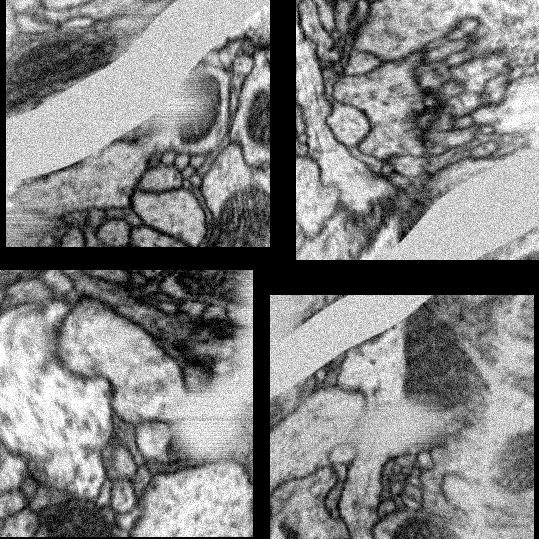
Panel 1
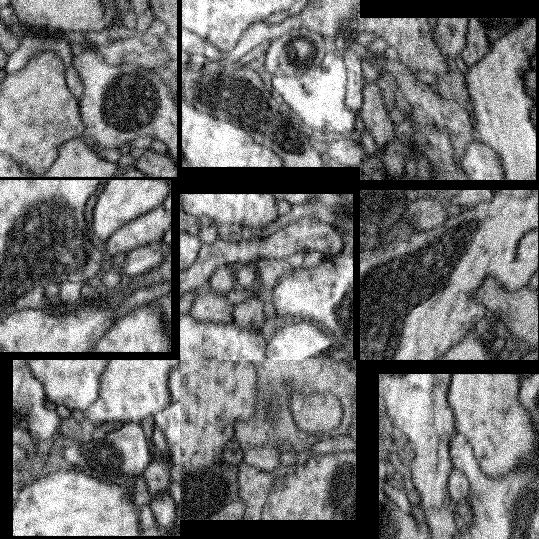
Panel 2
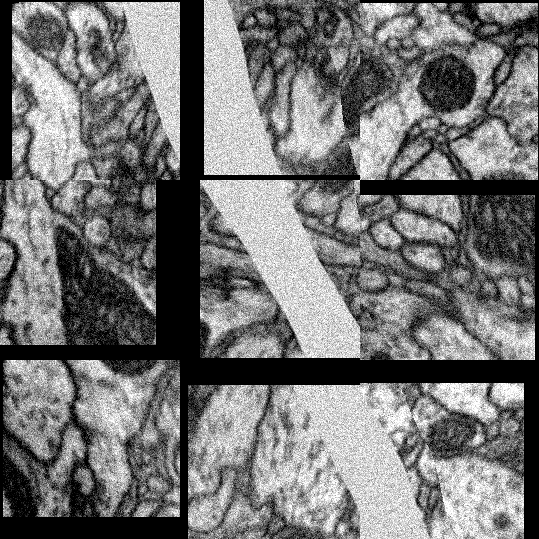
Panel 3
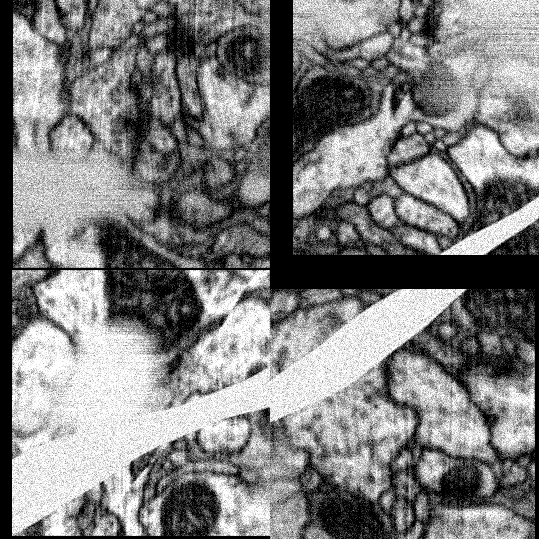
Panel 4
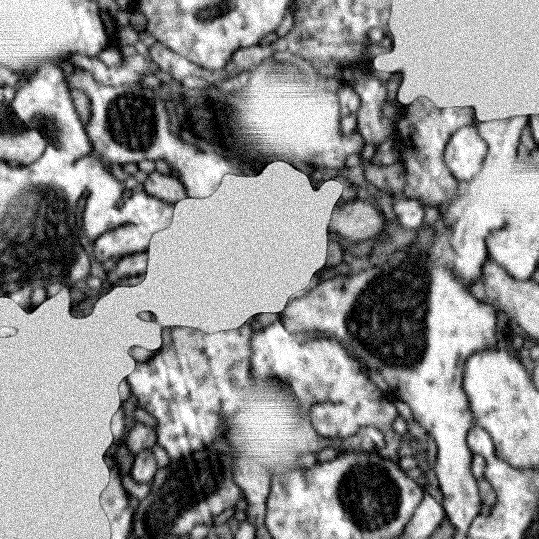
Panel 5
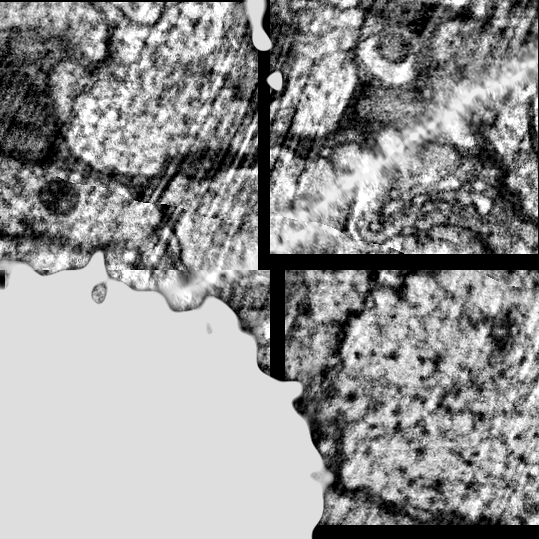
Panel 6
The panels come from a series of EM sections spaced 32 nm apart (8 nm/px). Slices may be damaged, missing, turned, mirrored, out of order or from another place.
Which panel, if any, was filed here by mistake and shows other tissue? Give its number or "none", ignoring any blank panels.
6

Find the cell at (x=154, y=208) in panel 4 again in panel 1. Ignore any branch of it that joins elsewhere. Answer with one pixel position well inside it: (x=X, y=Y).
(x=410, y=166)

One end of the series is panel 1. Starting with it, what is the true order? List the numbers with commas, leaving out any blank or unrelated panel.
1, 5, 4, 2, 3

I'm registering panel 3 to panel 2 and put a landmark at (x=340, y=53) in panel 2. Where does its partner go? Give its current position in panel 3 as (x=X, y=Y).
(x=299, y=66)

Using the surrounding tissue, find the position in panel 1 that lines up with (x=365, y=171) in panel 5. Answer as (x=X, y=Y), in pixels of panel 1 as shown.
(x=470, y=135)

